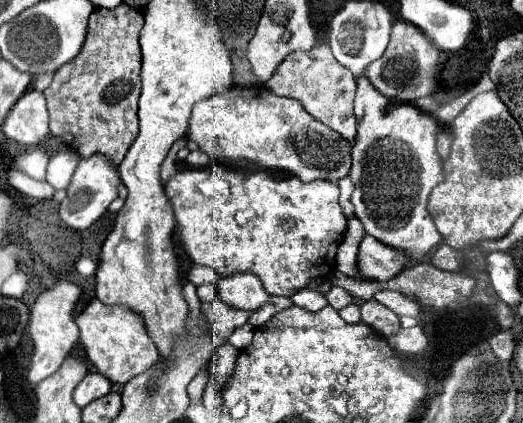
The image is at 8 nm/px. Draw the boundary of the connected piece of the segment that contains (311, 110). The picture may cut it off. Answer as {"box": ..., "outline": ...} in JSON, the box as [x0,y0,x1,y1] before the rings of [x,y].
{"box":[266,44,356,140],"outline":[[[318,44],[308,52],[296,52],[288,56],[266,84],[274,94],[296,98],[302,102],[308,114],[326,124],[328,128],[340,132],[346,140],[354,140],[356,136],[356,118],[354,118],[354,92],[356,92],[356,76],[348,72],[348,68],[340,66],[340,62],[332,56],[326,44]]]}

